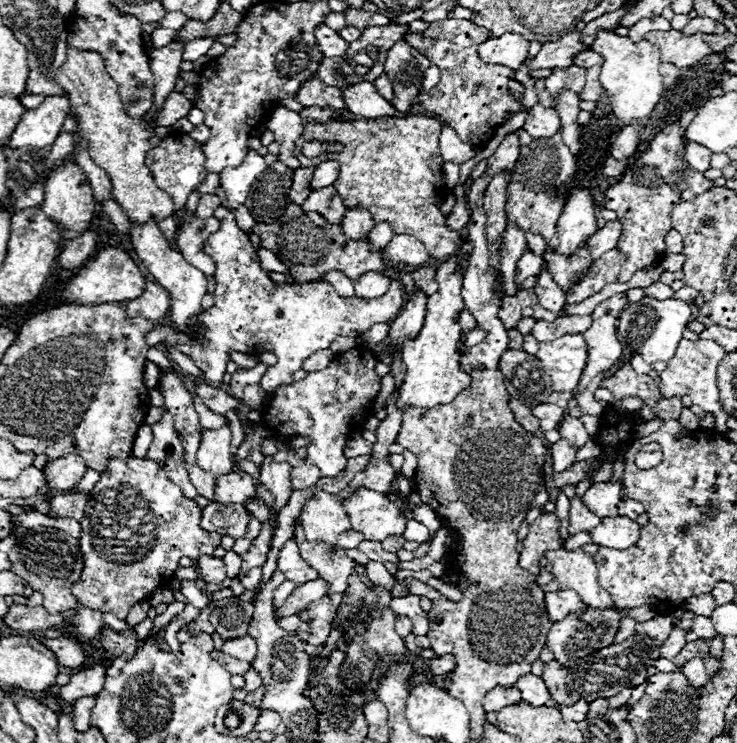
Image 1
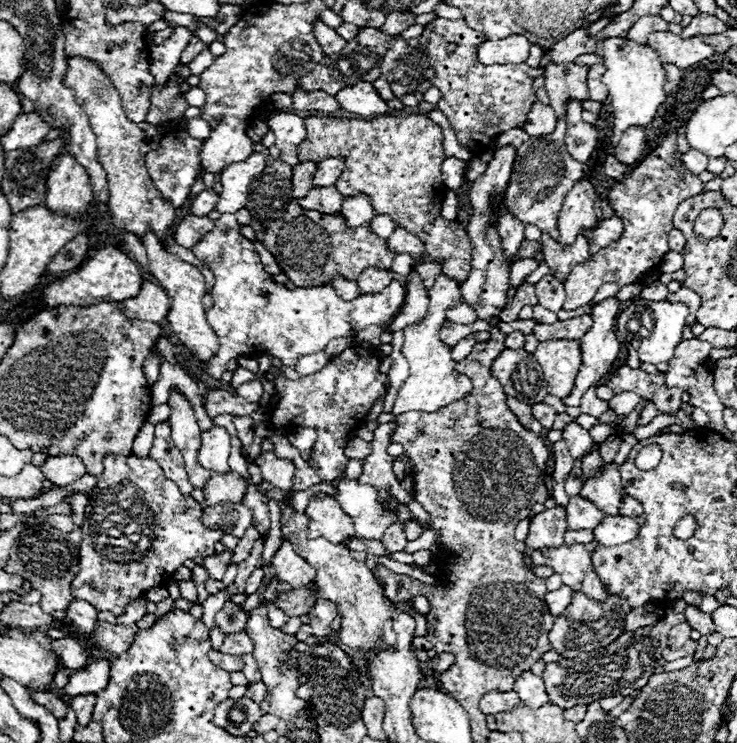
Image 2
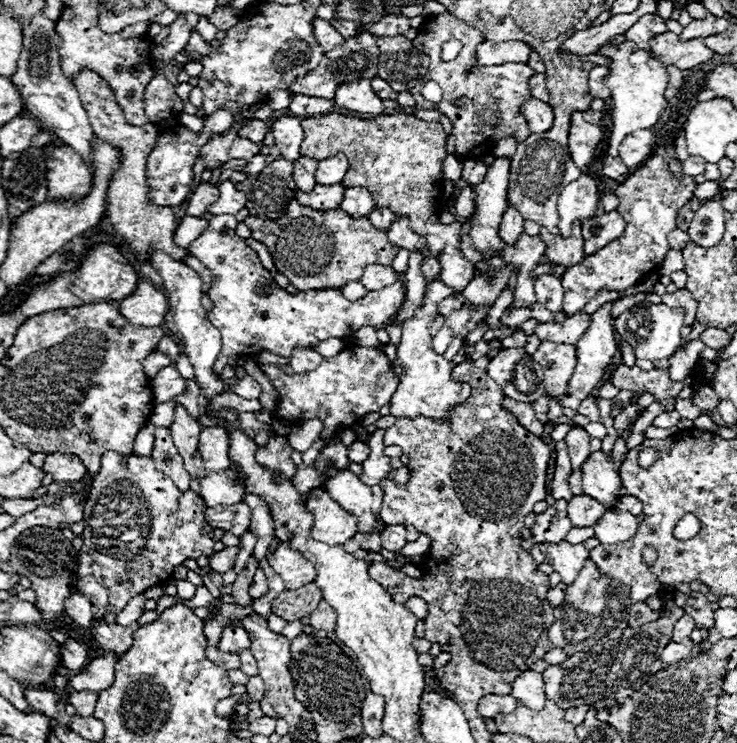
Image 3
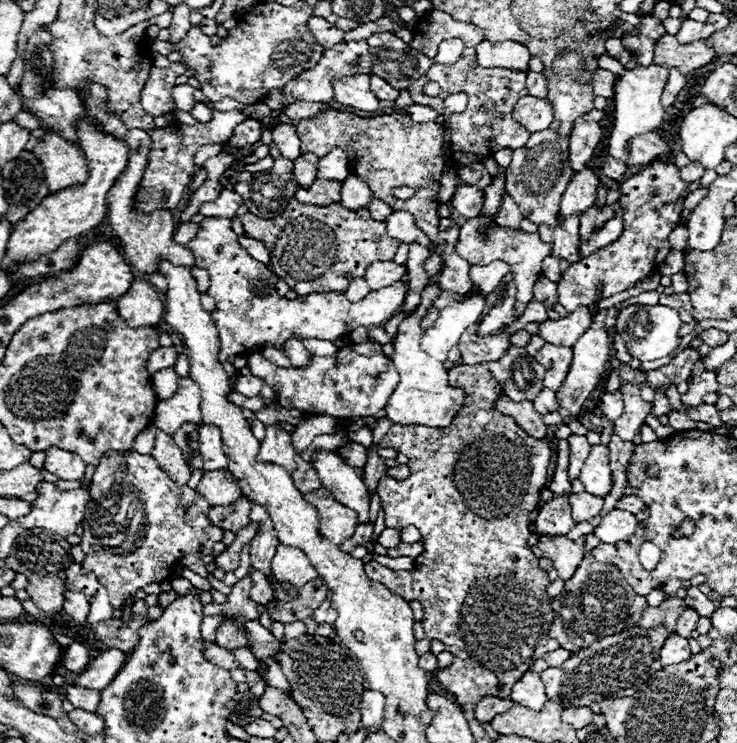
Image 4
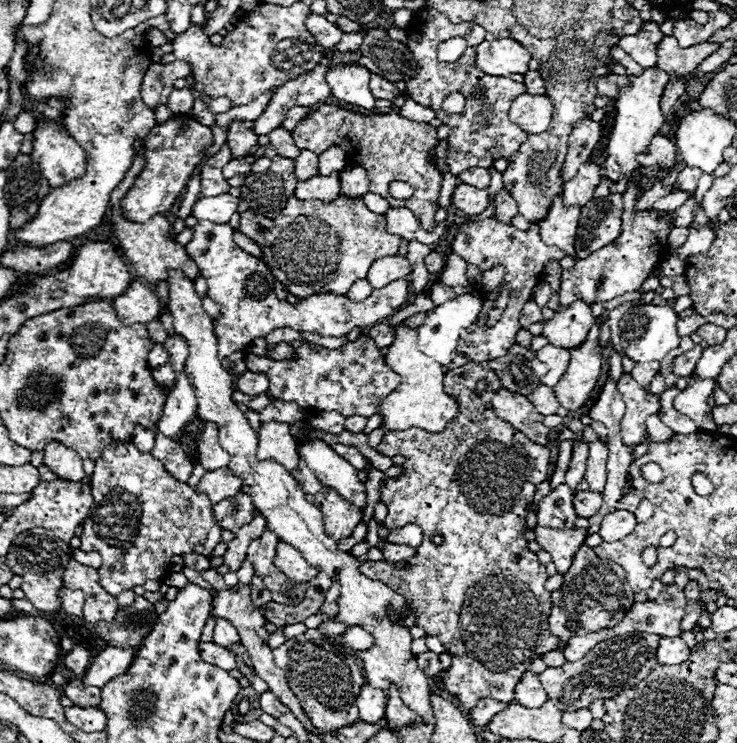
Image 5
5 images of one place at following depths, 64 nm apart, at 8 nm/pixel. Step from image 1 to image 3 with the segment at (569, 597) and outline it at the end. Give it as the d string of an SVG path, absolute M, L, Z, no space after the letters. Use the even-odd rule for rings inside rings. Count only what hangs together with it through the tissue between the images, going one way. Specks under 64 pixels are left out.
M560 582L556 588L550 588L550 590L548 590L546 600L550 602L552 608L556 608L556 606L562 606L562 602L564 602L564 594L566 594L566 584Z

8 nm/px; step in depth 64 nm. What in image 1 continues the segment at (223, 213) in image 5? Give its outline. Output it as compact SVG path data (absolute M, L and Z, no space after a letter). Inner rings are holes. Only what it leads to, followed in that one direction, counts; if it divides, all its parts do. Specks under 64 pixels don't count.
M248 150L240 166L226 168L220 172L220 186L226 192L230 210L238 208L238 204L246 200L250 186L256 182L258 174L264 172L264 168L266 168L264 158L256 150Z

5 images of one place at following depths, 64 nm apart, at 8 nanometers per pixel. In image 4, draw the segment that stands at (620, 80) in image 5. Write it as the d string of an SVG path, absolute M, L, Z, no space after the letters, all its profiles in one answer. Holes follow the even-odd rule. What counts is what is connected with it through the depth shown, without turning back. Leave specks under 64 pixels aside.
M598 68L598 70L592 74L592 78L590 78L594 96L612 98L612 94L614 94L614 90L612 90L612 80L614 80L614 78L616 78L616 74L612 74L610 70Z

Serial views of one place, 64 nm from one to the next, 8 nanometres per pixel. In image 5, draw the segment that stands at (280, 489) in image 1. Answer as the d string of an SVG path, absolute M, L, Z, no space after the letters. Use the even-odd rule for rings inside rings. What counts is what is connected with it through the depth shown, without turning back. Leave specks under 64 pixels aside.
M264 422L258 438L258 460L280 462L286 470L298 466L298 450L288 424Z

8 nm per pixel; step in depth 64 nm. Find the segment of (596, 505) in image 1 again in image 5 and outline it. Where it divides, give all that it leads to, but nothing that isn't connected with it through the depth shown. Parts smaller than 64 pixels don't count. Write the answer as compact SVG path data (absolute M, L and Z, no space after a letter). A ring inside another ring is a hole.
M598 440L590 442L590 454L586 462L586 474L584 480L588 482L588 490L602 492L606 486L606 460L608 460L608 448ZM602 468L604 468L604 486L602 486Z

